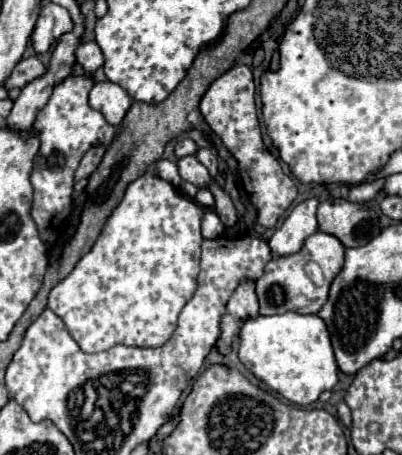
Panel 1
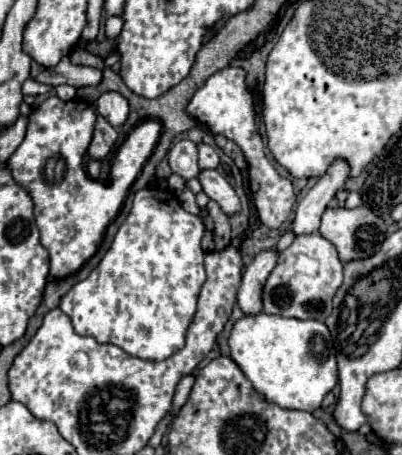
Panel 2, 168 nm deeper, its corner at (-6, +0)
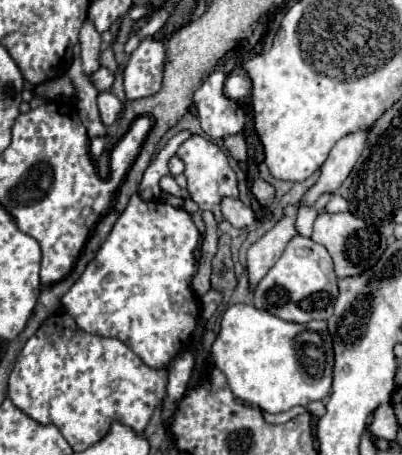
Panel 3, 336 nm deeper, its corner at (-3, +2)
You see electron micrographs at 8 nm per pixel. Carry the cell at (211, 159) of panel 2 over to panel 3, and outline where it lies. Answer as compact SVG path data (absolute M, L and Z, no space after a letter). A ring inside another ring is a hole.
M191 136L189 140L185 140L179 150L177 156L185 162L185 176L187 176L187 190L193 198L193 202L201 208L201 210L211 210L217 218L217 222L221 222L221 212L219 212L219 200L223 196L237 196L237 178L235 172L229 168L227 156L223 154L223 150L205 140L203 136Z

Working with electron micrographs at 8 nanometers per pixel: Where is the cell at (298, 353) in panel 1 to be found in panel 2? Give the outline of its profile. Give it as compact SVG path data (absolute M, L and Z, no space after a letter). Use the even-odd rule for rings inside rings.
M260 312L244 316L232 326L228 346L232 360L240 366L252 388L280 408L314 412L320 408L324 396L338 384L334 344L324 322Z

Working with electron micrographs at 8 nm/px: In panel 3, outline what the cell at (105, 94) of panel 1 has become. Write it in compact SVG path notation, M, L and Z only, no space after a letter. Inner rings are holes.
M101 92L97 98L97 104L99 104L99 114L101 114L103 124L113 126L123 112L123 102L111 92Z

